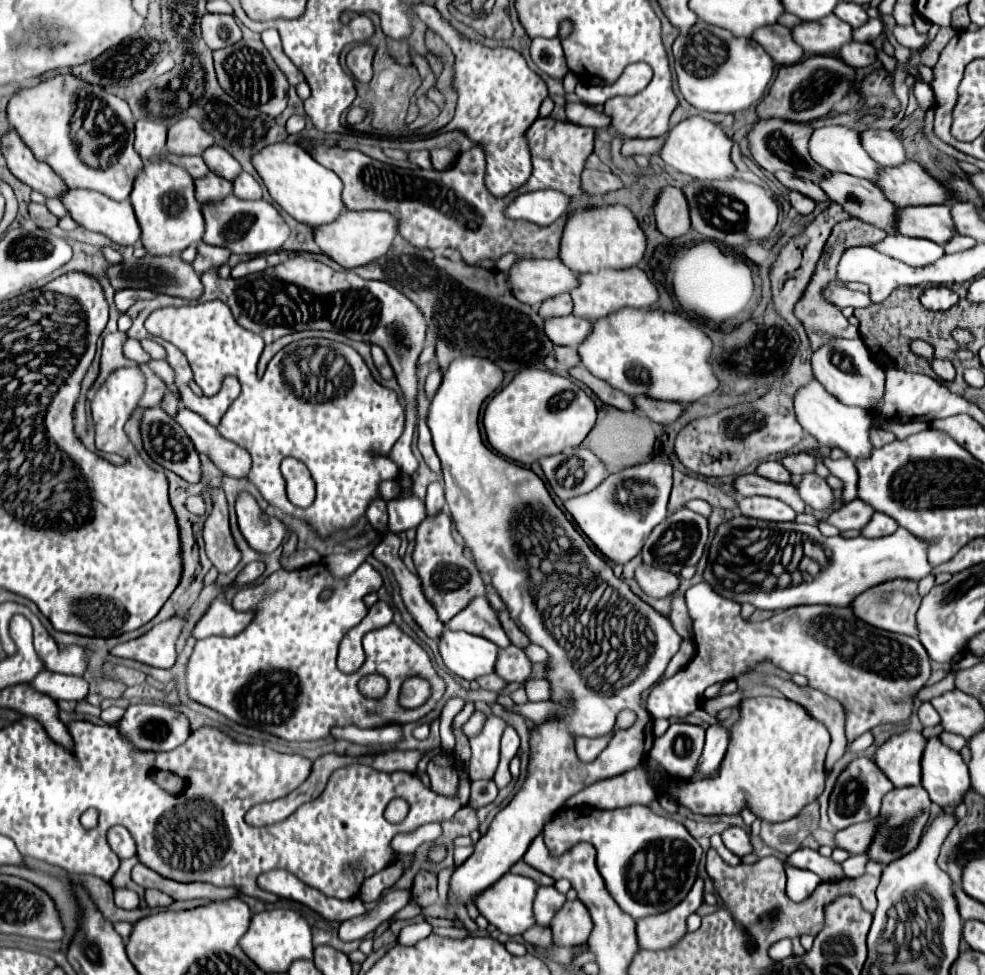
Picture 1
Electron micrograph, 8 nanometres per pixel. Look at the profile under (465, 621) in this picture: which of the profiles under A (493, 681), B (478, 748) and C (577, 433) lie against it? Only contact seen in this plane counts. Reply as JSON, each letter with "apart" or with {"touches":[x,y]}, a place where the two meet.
{"A":"apart","B":"apart","C":"apart"}

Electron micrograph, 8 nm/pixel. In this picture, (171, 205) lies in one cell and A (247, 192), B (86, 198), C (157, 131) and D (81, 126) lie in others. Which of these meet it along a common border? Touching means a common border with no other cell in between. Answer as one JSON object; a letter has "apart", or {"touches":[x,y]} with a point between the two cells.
{"A":"apart","B":{"touches":[135,217]},"C":{"touches":[152,159]},"D":{"touches":[136,177]}}

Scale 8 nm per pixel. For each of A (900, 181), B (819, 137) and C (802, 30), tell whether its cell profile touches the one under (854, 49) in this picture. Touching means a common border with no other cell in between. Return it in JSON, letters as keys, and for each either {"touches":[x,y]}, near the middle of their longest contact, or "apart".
{"A":"apart","B":"apart","C":{"touches":[843,46]}}

